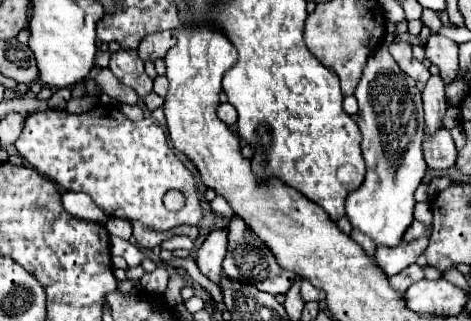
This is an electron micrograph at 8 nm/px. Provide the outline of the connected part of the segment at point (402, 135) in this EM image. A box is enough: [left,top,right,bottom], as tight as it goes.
[345,19,427,247]

